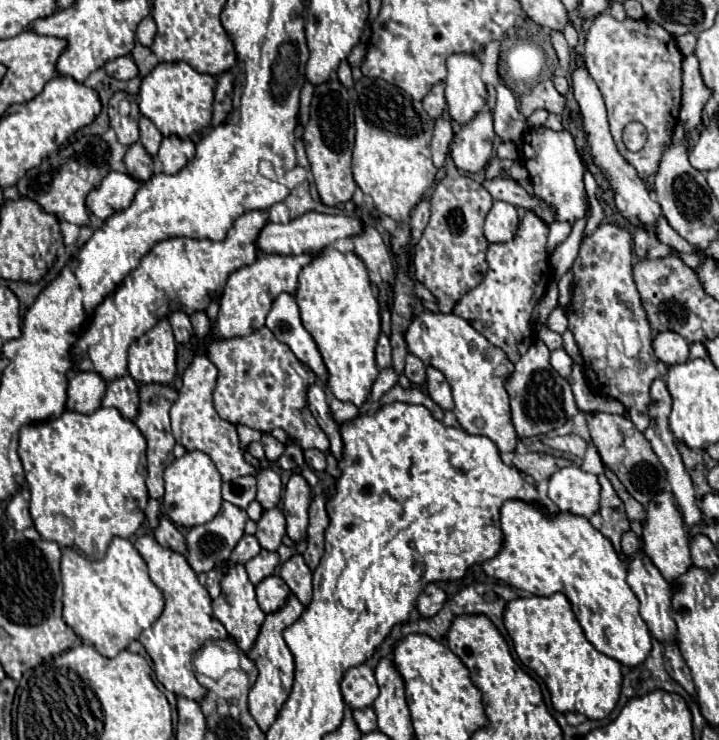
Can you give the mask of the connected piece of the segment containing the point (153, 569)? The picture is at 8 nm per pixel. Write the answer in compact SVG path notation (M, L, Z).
M145 533L139 535L133 541L139 555L145 559L149 567L151 581L163 591L165 597L165 609L161 617L141 633L139 641L147 649L149 657L153 659L153 669L159 679L159 683L165 685L165 689L173 691L175 695L185 695L189 699L201 701L205 695L205 687L199 685L199 681L193 675L193 659L191 655L199 649L199 643L205 643L207 639L225 639L227 631L225 627L213 617L211 611L211 597L207 589L199 583L197 573L187 563L185 555L161 547L153 535Z

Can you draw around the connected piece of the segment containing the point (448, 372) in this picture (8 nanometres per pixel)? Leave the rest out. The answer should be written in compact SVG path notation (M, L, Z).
M431 311L415 315L407 329L407 347L409 353L417 355L425 365L439 369L447 377L455 401L453 413L467 433L489 437L501 453L517 449L519 437L511 421L509 395L505 391L505 383L513 373L513 363L503 349L491 345L459 315Z

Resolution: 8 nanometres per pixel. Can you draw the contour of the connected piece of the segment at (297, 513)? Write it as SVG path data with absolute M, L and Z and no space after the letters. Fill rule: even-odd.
M295 473L291 475L287 487L285 487L285 495L283 495L283 513L287 517L287 535L293 541L303 541L307 535L307 511L309 511L309 503L311 503L311 487L305 481L303 475Z

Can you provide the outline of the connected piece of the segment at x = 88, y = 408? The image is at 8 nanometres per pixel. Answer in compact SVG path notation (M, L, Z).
M75 373L69 379L67 385L67 411L83 413L89 415L101 407L103 391L105 391L105 381L97 373Z

